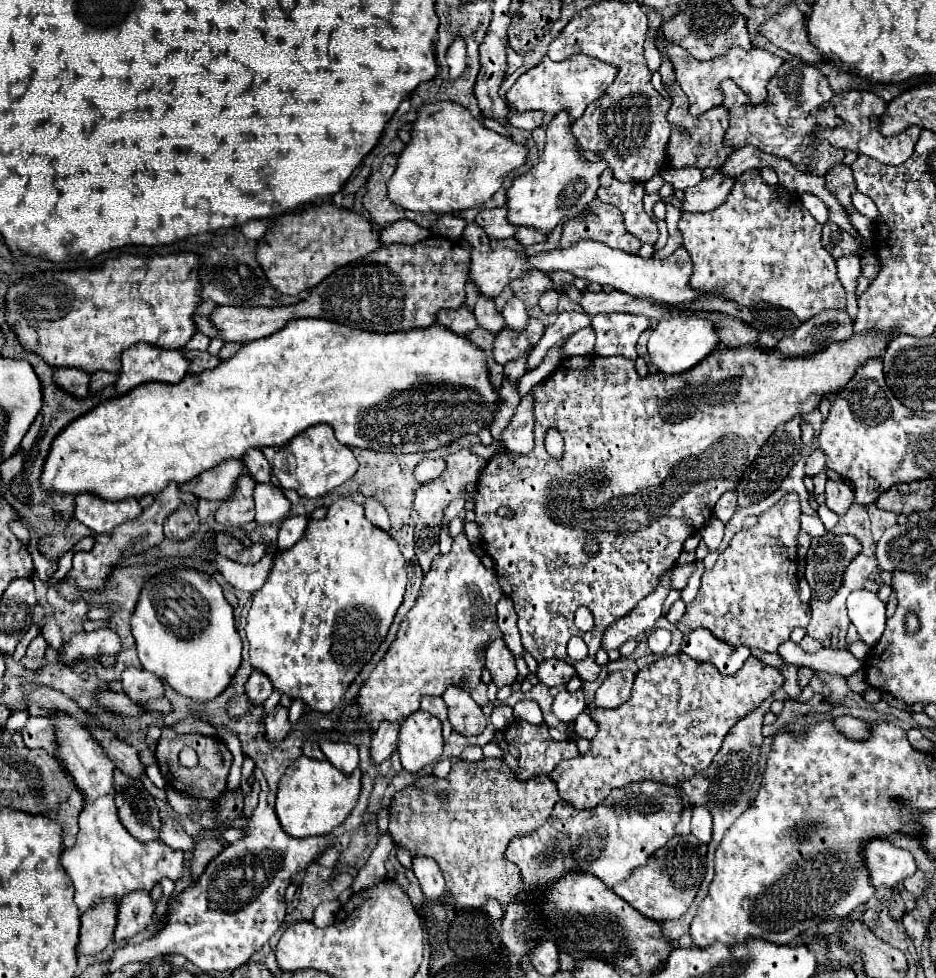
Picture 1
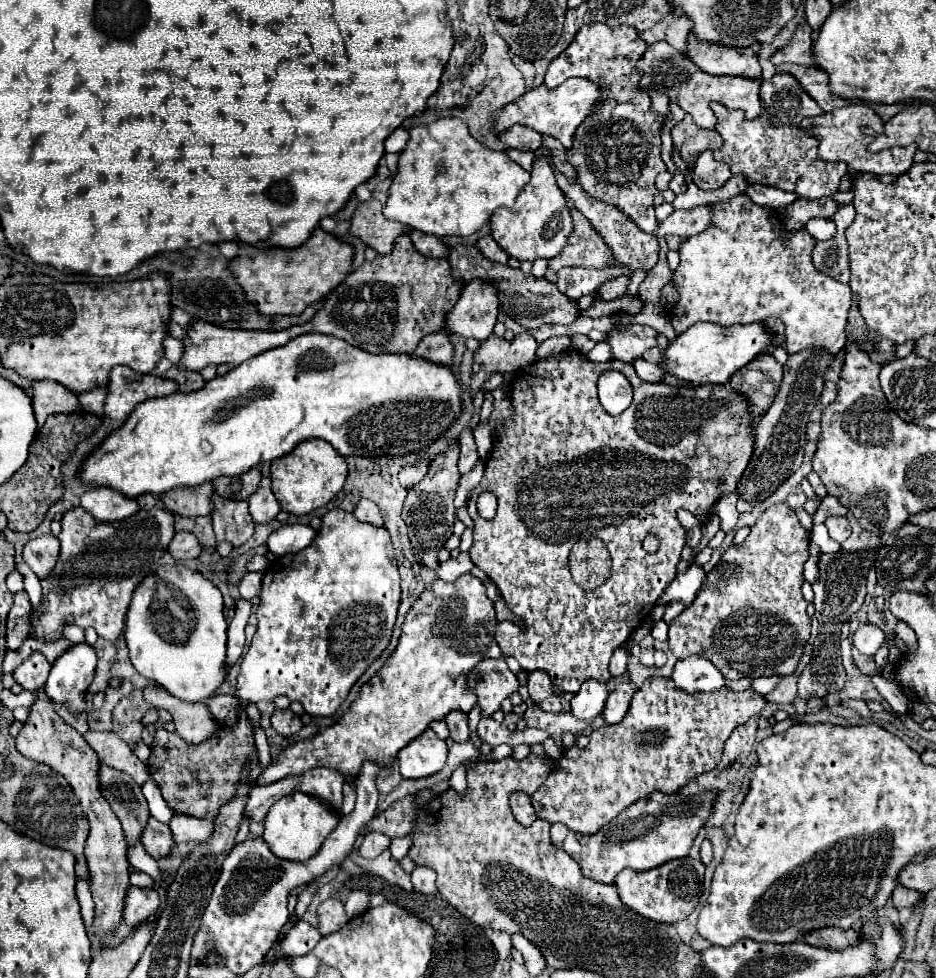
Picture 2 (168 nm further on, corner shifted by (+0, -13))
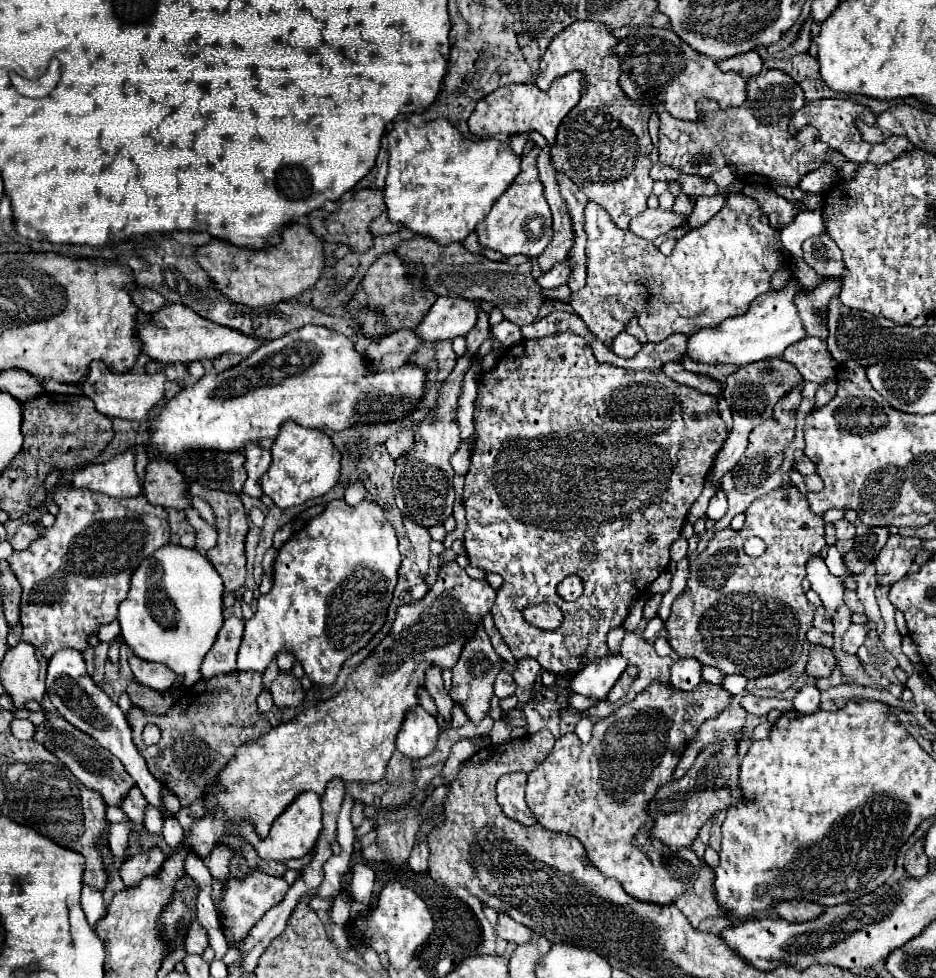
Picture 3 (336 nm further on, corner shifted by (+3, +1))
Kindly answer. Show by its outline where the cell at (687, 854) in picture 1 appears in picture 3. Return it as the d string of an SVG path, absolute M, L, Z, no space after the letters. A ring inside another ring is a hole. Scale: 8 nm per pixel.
M654 682L632 702L624 704L608 718L598 720L594 724L590 744L582 744L574 732L560 736L554 744L554 750L528 776L526 802L538 824L550 832L578 838L584 844L592 866L600 874L618 880L620 886L636 900L672 904L676 896L694 886L694 880L700 874L700 860L690 848L668 850L668 846L656 838L652 840L650 830L654 828L654 820L648 816L648 804L656 796L656 790L672 780L672 772L680 760L680 754L684 752L684 744L694 738L704 720L718 716L728 706L730 698L732 696L718 684L702 682L692 692L680 692L672 686Z

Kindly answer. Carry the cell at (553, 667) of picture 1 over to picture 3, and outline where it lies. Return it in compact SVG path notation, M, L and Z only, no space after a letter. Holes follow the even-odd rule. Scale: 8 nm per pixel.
M520 658L520 660L516 660L516 670L512 672L512 676L514 676L514 682L520 688L528 688L530 690L534 686L536 676L538 676L540 670L542 668L540 668L540 664L536 660L532 660L532 658Z

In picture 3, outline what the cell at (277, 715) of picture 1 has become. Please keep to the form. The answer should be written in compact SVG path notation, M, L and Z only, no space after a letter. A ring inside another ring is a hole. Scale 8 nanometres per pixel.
M292 670L288 672L280 672L276 676L276 680L270 686L272 692L272 700L278 708L286 708L286 706L298 706L304 700L304 690L300 680L294 678Z

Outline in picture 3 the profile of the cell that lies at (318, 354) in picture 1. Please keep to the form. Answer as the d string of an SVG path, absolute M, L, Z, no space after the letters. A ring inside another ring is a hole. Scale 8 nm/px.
M304 326L290 332L284 338L266 342L248 358L244 358L236 368L222 374L204 374L194 386L184 388L174 398L170 398L162 414L150 422L150 452L148 456L168 456L176 458L186 450L222 450L238 452L246 442L260 442L264 438L276 438L280 426L286 420L294 420L306 428L318 430L346 430L358 422L388 422L402 418L414 410L424 394L426 372L418 366L404 364L398 370L372 372L362 354L356 352L352 340L332 332L322 326Z

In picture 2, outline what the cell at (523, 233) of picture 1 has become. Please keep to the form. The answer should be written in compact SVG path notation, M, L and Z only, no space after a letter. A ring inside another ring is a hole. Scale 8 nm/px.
M487 234L487 236L483 236L483 238L479 238L479 242L477 242L477 246L479 246L479 250L489 258L489 260L493 260L493 262L501 262L501 264L507 264L509 262L509 254L493 240L493 236L491 234Z

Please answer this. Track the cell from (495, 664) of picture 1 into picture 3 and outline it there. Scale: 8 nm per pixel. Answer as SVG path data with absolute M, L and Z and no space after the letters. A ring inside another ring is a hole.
M478 622L478 632L474 634L474 638L470 638L464 644L464 652L460 654L460 660L456 662L456 666L452 668L454 680L452 680L452 690L450 690L452 700L462 706L464 714L474 724L480 722L488 714L488 710L490 710L490 698L494 694L494 680L496 680L500 670L502 670L500 656L494 652L488 634L482 628L482 622Z

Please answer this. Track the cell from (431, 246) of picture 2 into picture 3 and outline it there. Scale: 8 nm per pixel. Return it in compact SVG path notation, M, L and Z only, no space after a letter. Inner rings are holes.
M384 212L384 214L380 214L380 216L370 224L370 230L372 230L372 234L374 234L374 236L392 234L392 232L396 232L396 230L400 230L400 228L402 228L400 224L390 224L390 222L388 222L386 212Z

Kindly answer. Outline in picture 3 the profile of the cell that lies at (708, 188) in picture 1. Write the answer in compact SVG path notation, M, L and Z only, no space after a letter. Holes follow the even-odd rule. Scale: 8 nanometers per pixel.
M654 208L654 210L644 210L640 212L636 218L632 218L632 224L628 226L628 230L632 230L632 234L646 238L646 240L656 240L658 236L670 232L672 228L680 226L682 222L686 222L684 218L676 216L670 210L662 210L662 208Z

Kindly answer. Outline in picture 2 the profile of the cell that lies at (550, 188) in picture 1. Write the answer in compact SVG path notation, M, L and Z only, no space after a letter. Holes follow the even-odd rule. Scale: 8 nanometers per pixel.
M537 156L535 162L533 162L533 170L531 170L531 180L529 184L521 190L521 194L517 196L515 204L511 208L499 208L493 212L491 216L491 236L497 240L497 244L507 250L513 258L517 260L537 260L537 258L555 258L563 246L567 244L567 236L571 234L571 228L573 228L573 218L571 218L571 212L567 208L567 200L565 200L565 194L563 190L559 190L557 186L557 180L555 180L555 170L549 162L547 156Z

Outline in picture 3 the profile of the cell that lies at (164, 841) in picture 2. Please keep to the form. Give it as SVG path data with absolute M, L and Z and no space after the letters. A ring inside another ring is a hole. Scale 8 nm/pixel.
M132 786L132 790L124 796L124 802L120 804L122 812L134 820L134 822L142 822L144 820L144 808L146 808L146 798L140 794L140 790L136 786Z

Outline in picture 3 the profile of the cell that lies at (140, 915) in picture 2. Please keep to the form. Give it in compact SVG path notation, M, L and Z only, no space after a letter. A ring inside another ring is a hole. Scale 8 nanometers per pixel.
M152 846L148 850L142 850L140 854L130 856L122 868L120 868L120 876L124 880L126 886L136 886L140 882L140 878L146 878L150 874L156 874L162 866L162 862L166 860L162 848Z

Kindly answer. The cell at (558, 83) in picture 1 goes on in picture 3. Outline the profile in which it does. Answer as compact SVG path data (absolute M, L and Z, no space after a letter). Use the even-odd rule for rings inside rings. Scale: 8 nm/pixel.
M570 72L570 74L554 80L554 84L546 92L542 92L534 84L504 86L496 92L488 94L486 98L482 98L476 104L476 108L468 120L470 132L480 138L492 136L492 134L512 136L512 134L538 132L546 138L548 144L552 144L562 118L576 106L578 98L580 98L580 90L582 90L582 74L580 72Z

